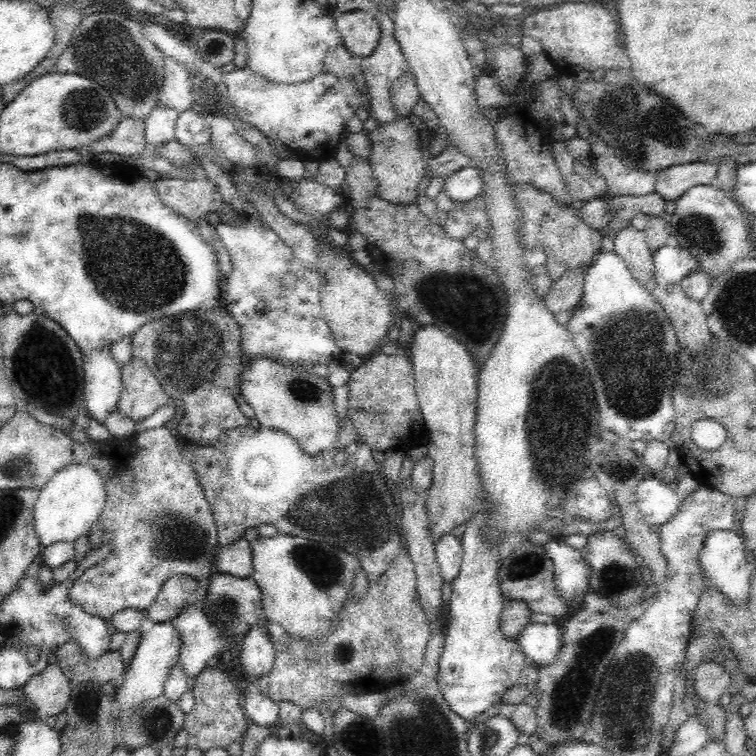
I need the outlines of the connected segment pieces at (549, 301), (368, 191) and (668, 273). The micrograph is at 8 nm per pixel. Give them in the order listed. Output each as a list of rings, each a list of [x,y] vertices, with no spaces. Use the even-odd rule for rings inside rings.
[[[586,264],[586,268],[570,268],[562,274],[558,280],[553,282],[551,289],[548,294],[543,298],[546,306],[555,314],[562,313],[568,309],[574,309],[575,306],[580,302],[583,295],[583,282],[587,271],[587,268],[591,265]]]
[[[354,157],[345,168],[345,183],[350,186],[348,197],[348,211],[362,210],[370,198],[378,196],[377,182],[373,177],[373,170],[368,160]]]
[[[662,246],[653,252],[653,263],[655,266],[656,288],[653,297],[660,303],[666,298],[666,286],[680,283],[681,280],[700,270],[699,262],[692,254],[688,254],[682,247]]]

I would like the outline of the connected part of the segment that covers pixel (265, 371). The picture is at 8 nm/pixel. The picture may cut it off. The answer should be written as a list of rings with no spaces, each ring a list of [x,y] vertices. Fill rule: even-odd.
[[[256,356],[248,359],[240,376],[240,391],[254,409],[261,426],[288,433],[308,454],[332,448],[340,430],[333,387],[322,369],[306,364],[279,362]]]

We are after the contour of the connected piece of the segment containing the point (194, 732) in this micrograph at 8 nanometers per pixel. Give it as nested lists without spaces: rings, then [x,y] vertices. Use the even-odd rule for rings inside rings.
[[[217,666],[204,667],[196,676],[194,682],[195,705],[190,713],[185,714],[183,729],[188,733],[187,747],[196,750],[210,750],[210,748],[226,748],[234,740],[243,740],[244,732],[248,728],[248,718],[242,706],[242,692],[240,686],[234,686],[229,677]]]

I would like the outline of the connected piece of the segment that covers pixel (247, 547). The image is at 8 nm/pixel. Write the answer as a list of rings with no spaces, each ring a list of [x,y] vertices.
[[[244,537],[230,543],[230,546],[222,547],[214,562],[215,573],[230,574],[237,578],[253,577],[253,569],[252,544]]]

